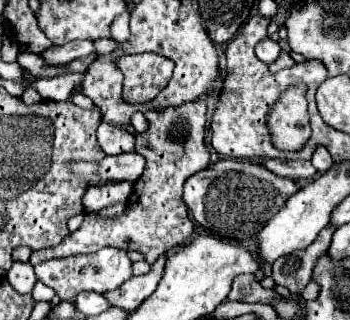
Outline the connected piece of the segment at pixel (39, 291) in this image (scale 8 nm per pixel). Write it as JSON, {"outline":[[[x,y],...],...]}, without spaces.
{"outline":[[[38,281],[34,285],[34,289],[32,289],[32,297],[36,301],[50,301],[54,297],[54,293],[52,293],[52,289],[48,289],[48,285],[44,285],[42,281]]]}

